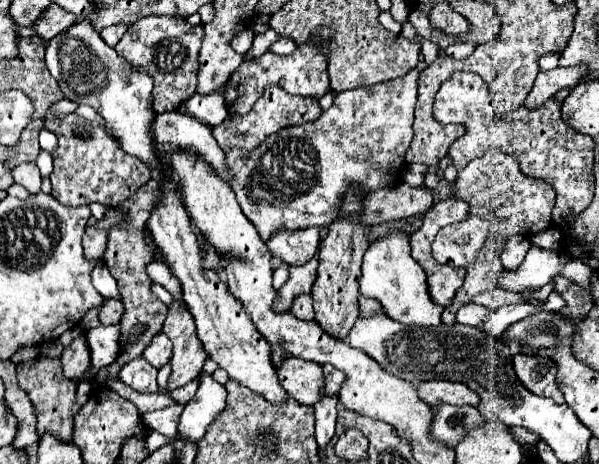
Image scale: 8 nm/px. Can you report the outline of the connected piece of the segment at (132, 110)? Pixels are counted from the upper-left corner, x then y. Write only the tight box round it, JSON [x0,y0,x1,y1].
[44,18,160,170]

